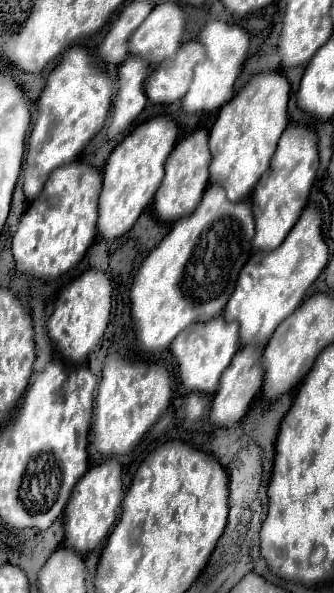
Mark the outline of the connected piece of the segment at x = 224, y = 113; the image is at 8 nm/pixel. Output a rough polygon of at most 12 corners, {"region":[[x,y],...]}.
{"region":[[254,73],[210,131],[210,181],[248,197],[288,125],[288,79]]}

